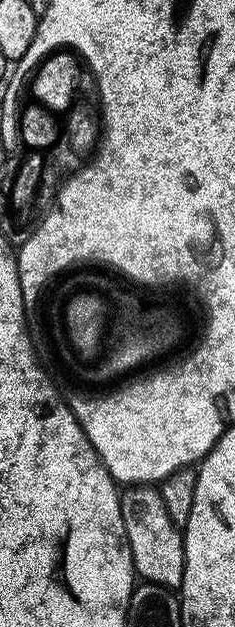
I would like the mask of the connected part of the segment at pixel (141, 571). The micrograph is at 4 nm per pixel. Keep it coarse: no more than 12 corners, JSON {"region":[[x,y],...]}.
{"region":[[157,488],[121,494],[134,572],[171,591],[188,560]]}

